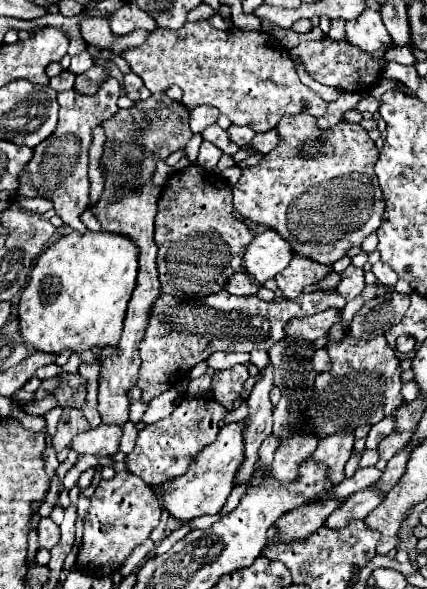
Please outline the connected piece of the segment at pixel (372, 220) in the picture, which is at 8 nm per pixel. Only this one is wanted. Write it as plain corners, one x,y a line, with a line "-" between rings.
298,113
282,117
276,129
284,137
284,145
264,155
258,165
242,169
240,181
234,185
234,209
250,221
278,229
278,233
290,241
294,255
332,265
352,247
362,245
362,241
380,227
386,201
374,173
378,149
360,125
342,121
324,133
328,145
324,145
320,157
300,159
304,137
318,133
316,119

